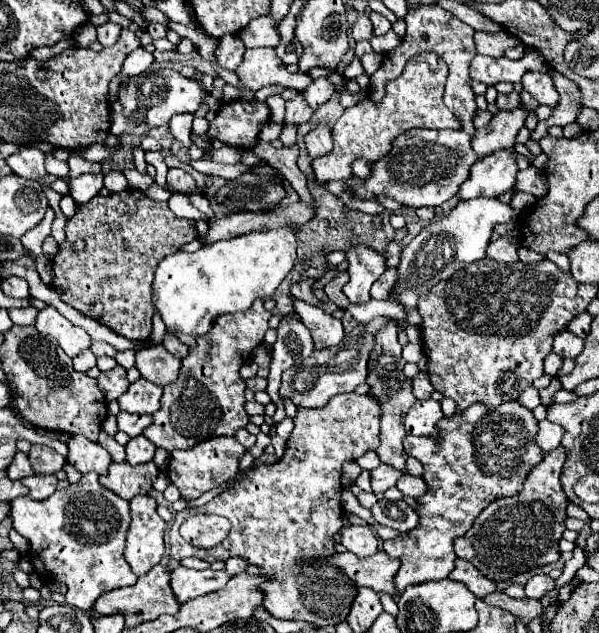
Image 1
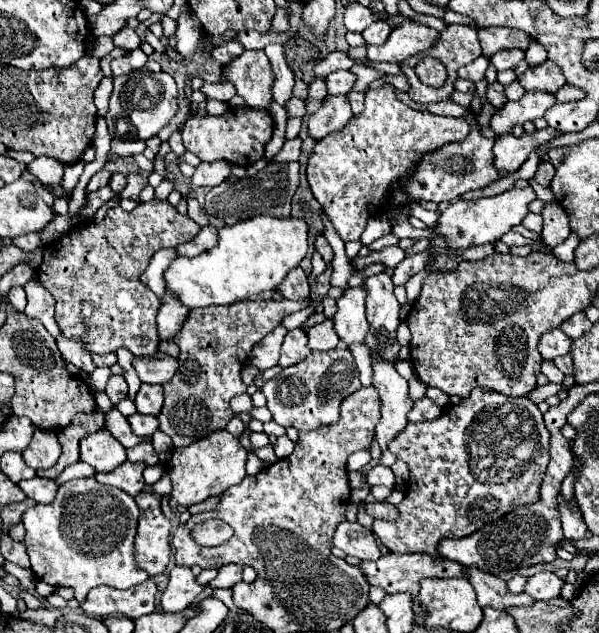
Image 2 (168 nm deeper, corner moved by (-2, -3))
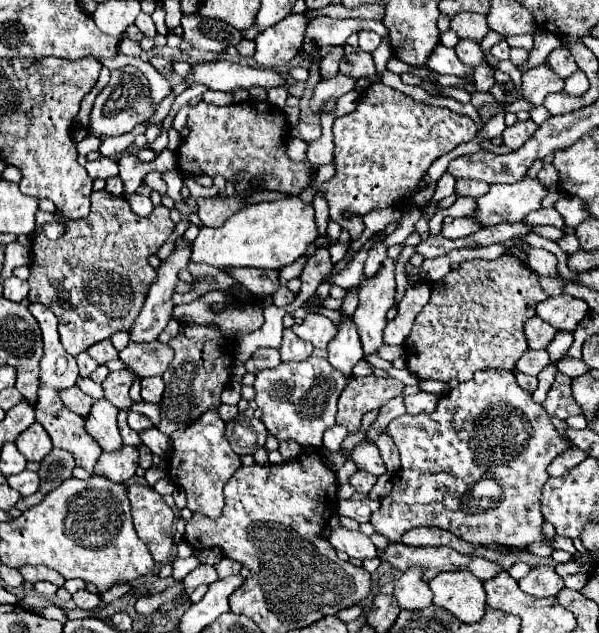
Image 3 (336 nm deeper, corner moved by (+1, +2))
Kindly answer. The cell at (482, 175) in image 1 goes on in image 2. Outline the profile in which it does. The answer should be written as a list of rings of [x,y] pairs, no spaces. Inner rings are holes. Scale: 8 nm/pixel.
[[[545,128],[537,130],[535,134],[525,134],[523,138],[497,138],[493,146],[493,168],[497,170],[499,178],[507,178],[513,172],[517,172],[533,148],[539,148],[541,144],[545,144],[551,138],[557,138],[559,134],[561,132],[557,132],[555,128]]]

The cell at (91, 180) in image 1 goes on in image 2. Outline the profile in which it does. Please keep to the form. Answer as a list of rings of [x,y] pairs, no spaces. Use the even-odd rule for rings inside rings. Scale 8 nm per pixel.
[[[103,168],[103,170],[97,172],[95,176],[91,176],[91,180],[89,180],[89,184],[87,184],[87,194],[91,194],[91,192],[103,188],[105,184],[109,184],[109,178],[111,178],[111,172],[109,172],[107,168]]]

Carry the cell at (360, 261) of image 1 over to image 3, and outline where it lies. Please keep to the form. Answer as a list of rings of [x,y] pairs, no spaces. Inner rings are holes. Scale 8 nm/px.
[[[342,317],[342,319],[344,323],[338,325],[338,335],[328,345],[328,361],[336,371],[340,371],[344,377],[350,379],[352,367],[362,359],[364,351],[352,317]]]

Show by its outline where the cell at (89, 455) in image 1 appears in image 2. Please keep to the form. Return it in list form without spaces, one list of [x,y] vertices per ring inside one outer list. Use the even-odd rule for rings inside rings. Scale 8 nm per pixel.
[[[99,430],[81,440],[79,460],[87,462],[95,472],[111,472],[127,458],[125,448],[109,432]]]

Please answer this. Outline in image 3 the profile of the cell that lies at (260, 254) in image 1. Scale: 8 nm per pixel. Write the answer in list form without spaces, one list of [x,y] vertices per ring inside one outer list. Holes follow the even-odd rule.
[[[288,195],[276,201],[246,205],[236,211],[220,229],[202,227],[192,243],[192,261],[208,263],[218,269],[256,267],[282,269],[306,253],[306,247],[318,237],[314,207],[298,195]]]

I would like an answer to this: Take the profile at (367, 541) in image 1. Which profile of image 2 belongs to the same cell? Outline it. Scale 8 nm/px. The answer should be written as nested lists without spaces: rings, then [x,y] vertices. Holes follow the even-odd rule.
[[[341,522],[335,530],[333,544],[347,556],[359,560],[377,560],[381,556],[373,532],[363,528],[359,522]]]

